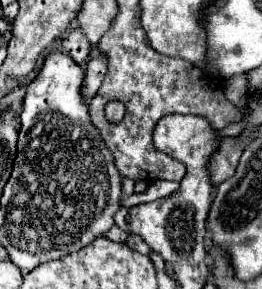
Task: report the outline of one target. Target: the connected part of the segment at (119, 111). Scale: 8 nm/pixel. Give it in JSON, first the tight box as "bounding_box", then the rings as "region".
{"bounding_box":[106,100,124,122],"region":[[[118,100],[110,102],[110,104],[106,106],[106,118],[108,118],[110,122],[120,122],[120,120],[124,118],[124,106],[122,106]]]}

